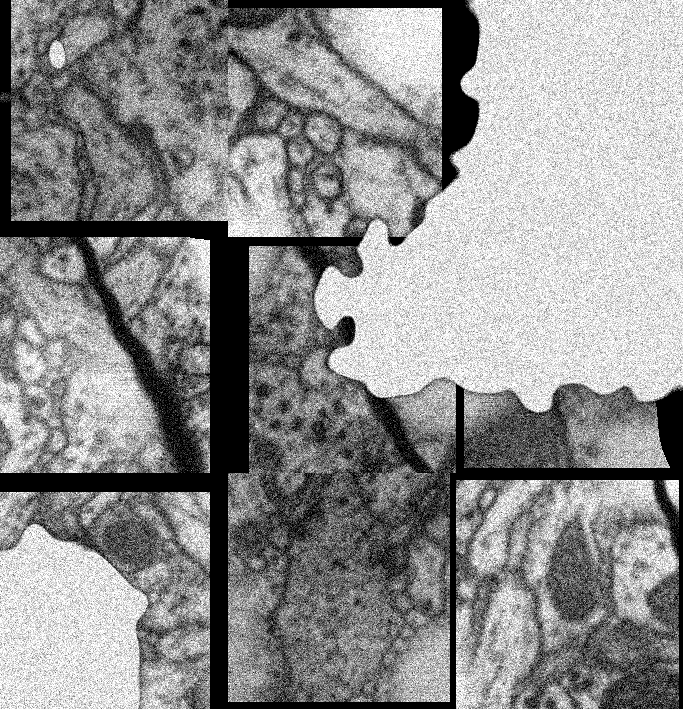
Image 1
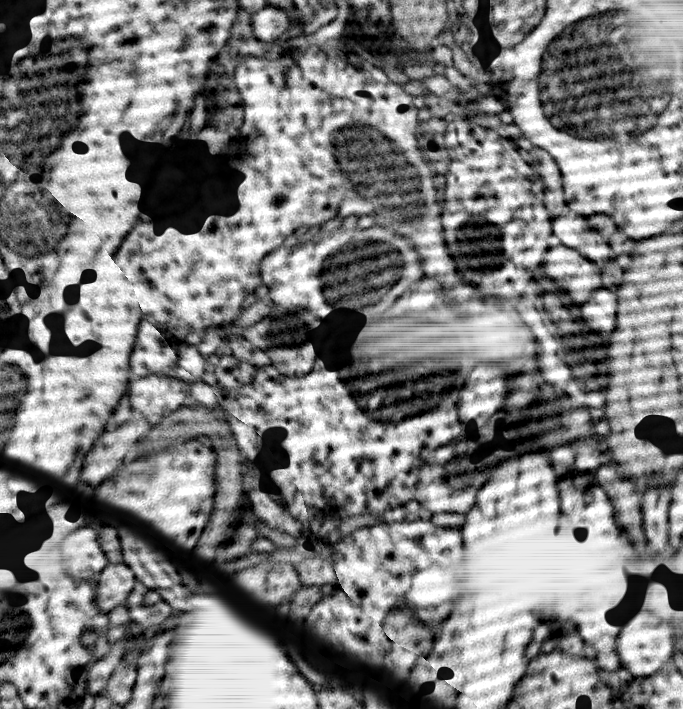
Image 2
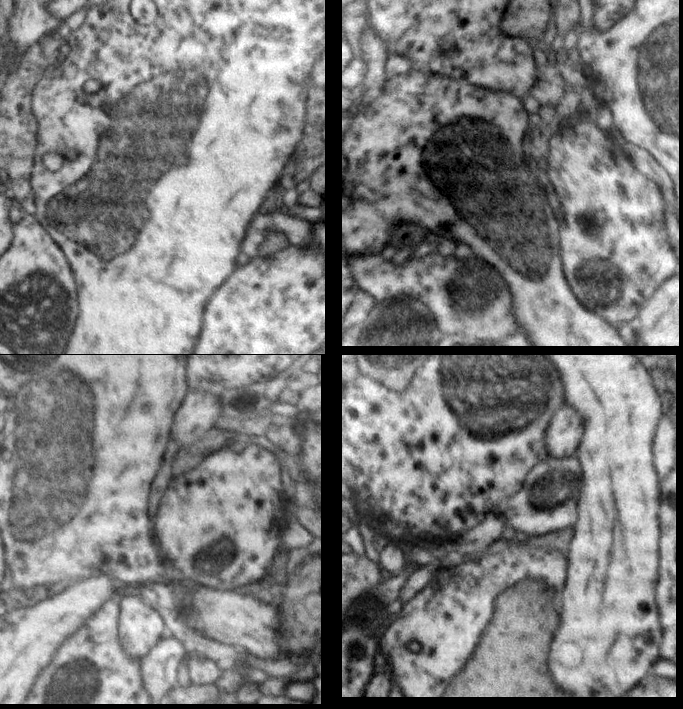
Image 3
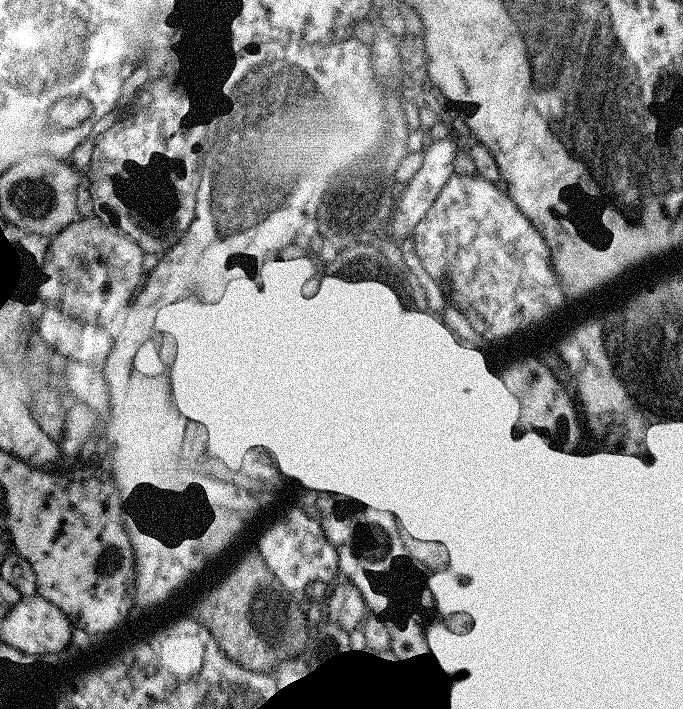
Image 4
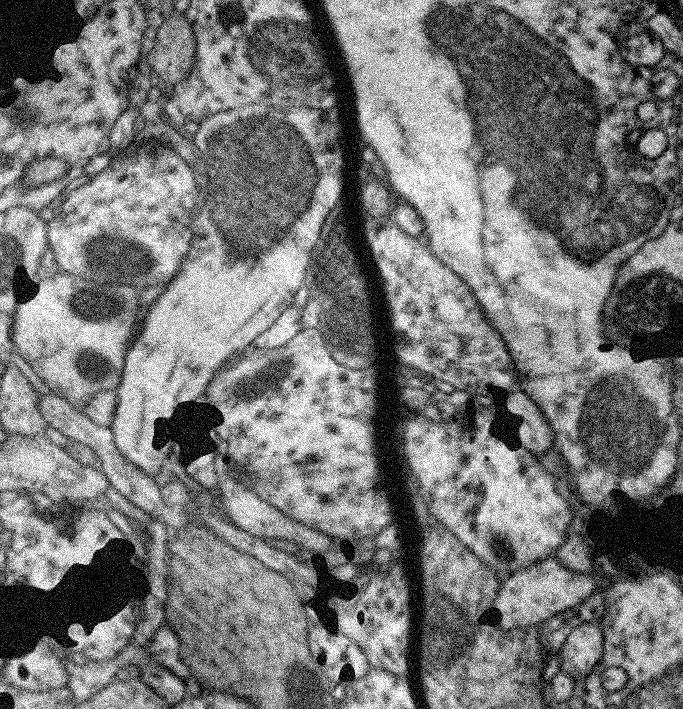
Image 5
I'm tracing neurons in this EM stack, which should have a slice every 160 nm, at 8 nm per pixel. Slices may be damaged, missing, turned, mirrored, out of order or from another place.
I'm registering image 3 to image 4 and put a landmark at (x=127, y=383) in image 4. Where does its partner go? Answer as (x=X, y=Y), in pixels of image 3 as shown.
(x=632, y=425)

